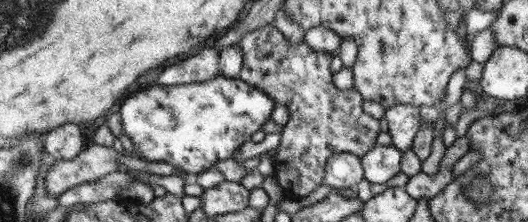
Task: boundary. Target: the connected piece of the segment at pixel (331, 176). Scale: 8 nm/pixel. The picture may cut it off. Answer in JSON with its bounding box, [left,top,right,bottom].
[325,153,364,189]

